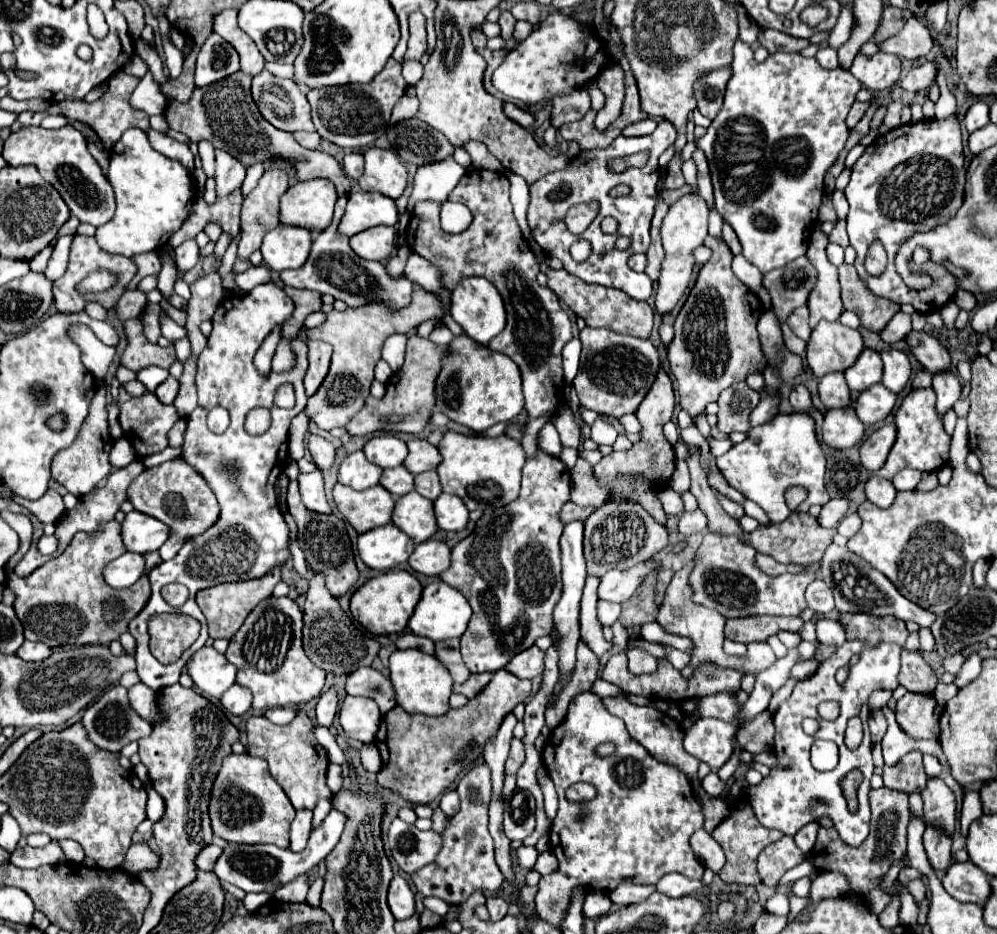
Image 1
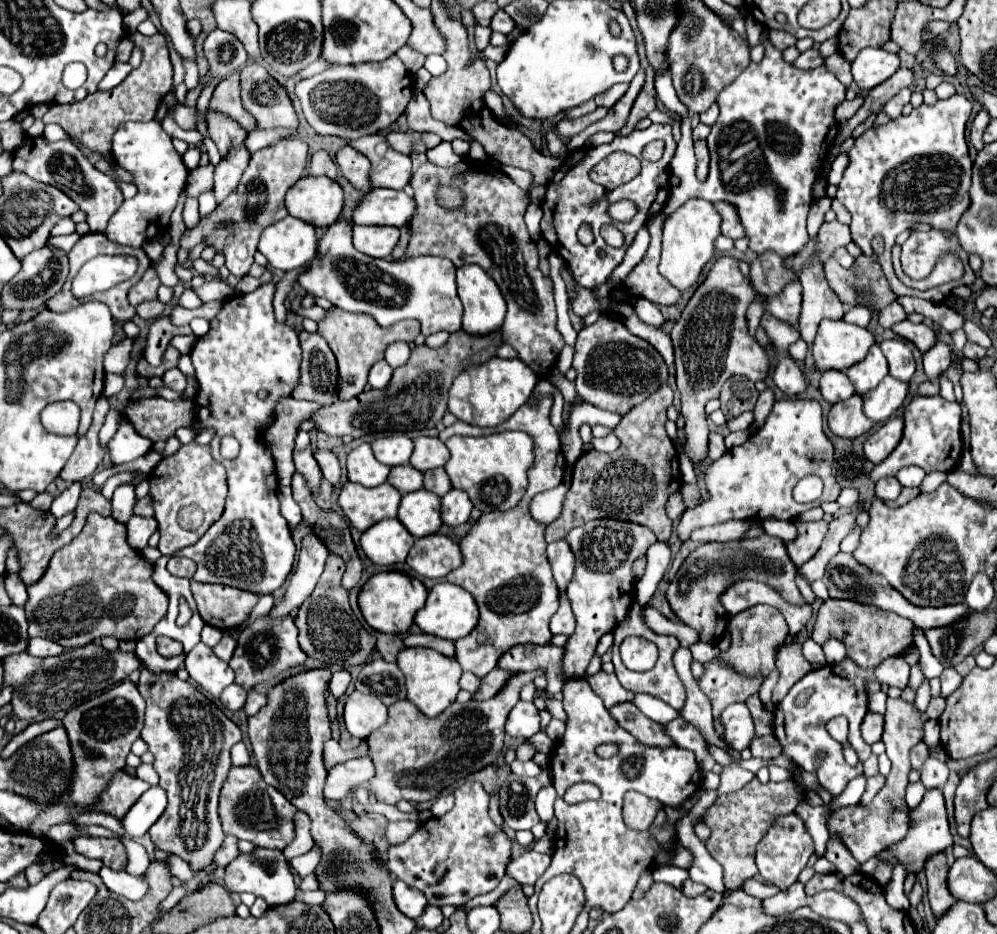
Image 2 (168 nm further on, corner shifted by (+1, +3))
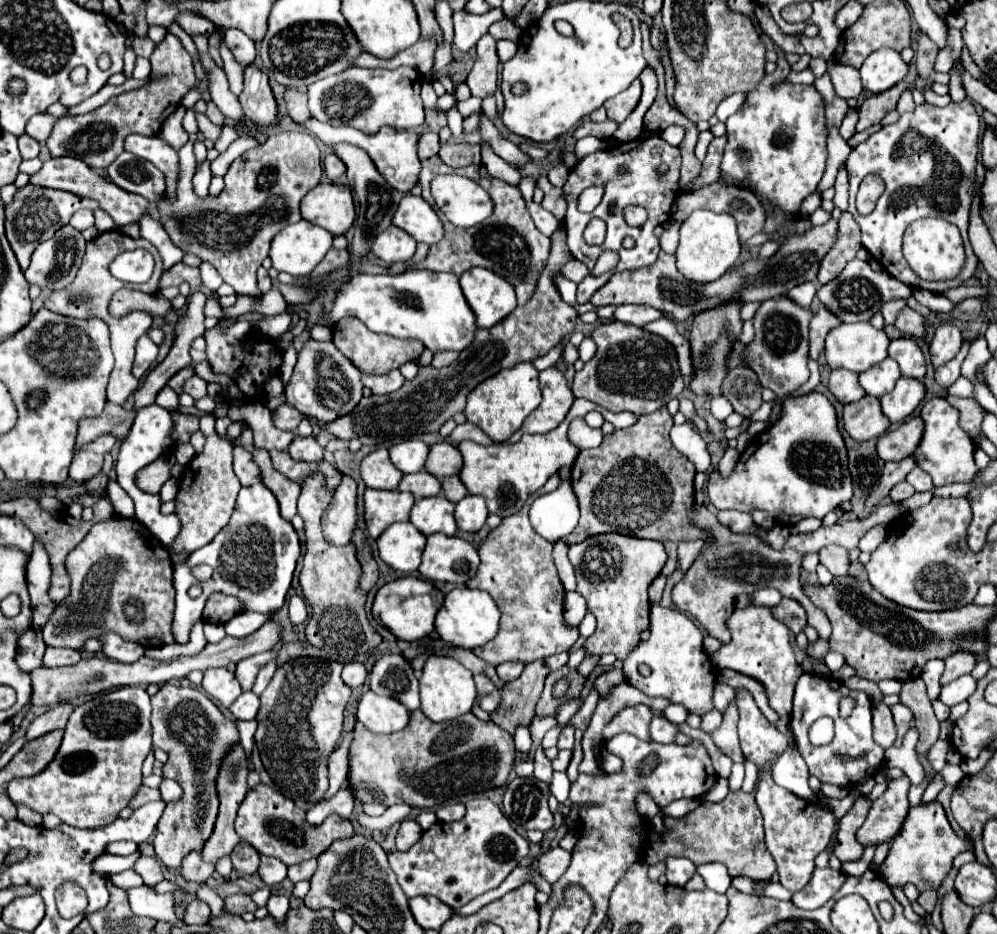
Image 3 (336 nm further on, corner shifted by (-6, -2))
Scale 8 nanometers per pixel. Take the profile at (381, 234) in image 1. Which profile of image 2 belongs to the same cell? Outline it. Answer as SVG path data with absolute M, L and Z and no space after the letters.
M354 226L354 246L372 258L388 258L400 240L400 230L392 226Z

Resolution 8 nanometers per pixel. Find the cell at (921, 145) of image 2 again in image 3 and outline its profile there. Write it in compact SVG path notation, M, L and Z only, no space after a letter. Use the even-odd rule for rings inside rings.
M965 99L961 103L949 103L947 107L935 107L935 105L929 105L929 103L923 103L923 105L917 105L913 113L905 113L899 117L897 123L893 125L887 125L883 127L881 131L873 133L867 141L863 141L861 145L857 145L845 167L847 167L847 175L849 175L849 213L855 217L855 221L859 223L861 227L861 233L863 233L863 247L873 255L873 259L877 259L881 263L881 267L891 273L895 279L903 281L905 285L913 287L913 289L927 289L931 293L937 293L941 295L943 291L947 289L953 289L953 287L959 287L963 285L967 279L971 279L975 275L975 269L979 265L979 259L975 257L973 249L971 249L971 243L969 243L969 235L967 235L967 227L969 227L969 217L971 217L971 205L973 205L973 193L977 189L977 177L975 177L975 165L977 165L977 137L979 137L979 131L981 131L981 125L979 125L979 115L977 115L977 109L975 105ZM907 135L917 135L919 139L925 139L927 145L919 151L909 151L905 149L903 141L909 141ZM869 173L875 173L879 175L883 181L885 181L885 193L883 197L879 197L875 209L869 213L869 215L859 215L857 209L855 209L855 197L857 197L857 189L861 185L861 181L869 175ZM923 217L941 217L953 225L959 227L961 231L961 237L963 237L963 243L965 243L965 253L967 253L967 265L965 269L961 271L961 275L957 279L951 279L951 281L943 281L943 283L935 283L935 281L923 281L919 279L907 265L907 261L903 259L901 255L901 237L905 233L905 229L915 221L915 219L923 219Z

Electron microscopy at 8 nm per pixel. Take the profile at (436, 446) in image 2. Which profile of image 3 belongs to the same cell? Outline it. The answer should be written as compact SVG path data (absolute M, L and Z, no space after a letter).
M435 443L429 447L429 457L427 457L427 465L425 471L429 471L435 477L449 477L449 475L457 475L459 469L463 467L463 459L459 449L449 443Z

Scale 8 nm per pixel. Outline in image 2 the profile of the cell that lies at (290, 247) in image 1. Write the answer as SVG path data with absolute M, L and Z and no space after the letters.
M292 216L268 226L258 244L258 250L268 258L268 264L282 272L304 266L314 258L316 248L316 228Z

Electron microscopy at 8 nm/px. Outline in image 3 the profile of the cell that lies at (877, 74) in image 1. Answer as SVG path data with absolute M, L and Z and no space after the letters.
M879 49L871 53L861 65L863 89L869 93L883 93L899 83L909 71L909 65L893 49Z

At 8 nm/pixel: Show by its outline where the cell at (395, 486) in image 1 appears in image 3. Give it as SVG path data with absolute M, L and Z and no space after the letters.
M417 471L411 475L405 475L399 483L399 491L409 491L415 495L415 499L423 499L423 497L431 497L431 495L439 495L441 493L441 483L437 477L433 477L427 471Z

